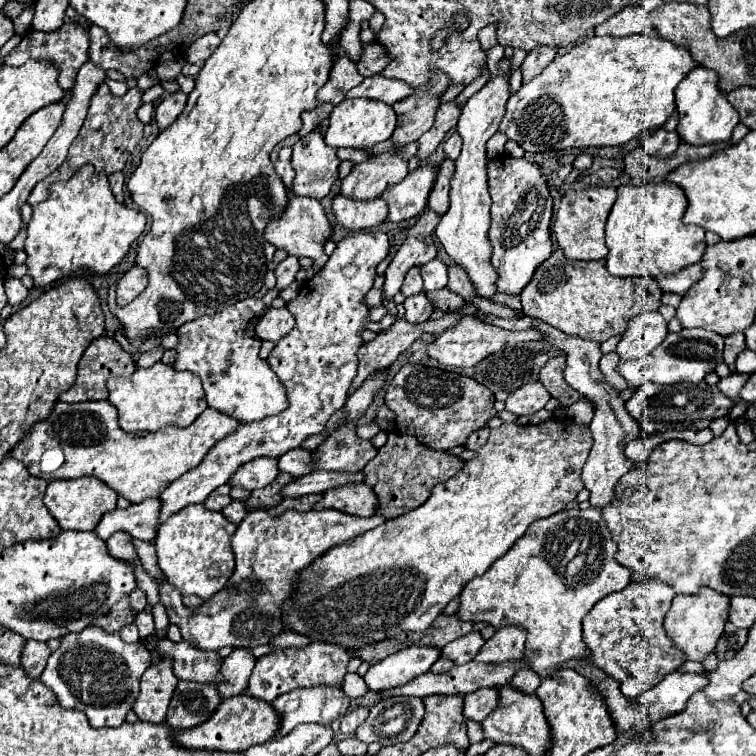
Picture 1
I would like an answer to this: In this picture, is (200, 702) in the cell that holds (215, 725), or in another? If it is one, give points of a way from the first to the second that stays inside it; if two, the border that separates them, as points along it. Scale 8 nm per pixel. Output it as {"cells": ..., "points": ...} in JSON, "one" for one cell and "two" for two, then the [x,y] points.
{"cells":"two","points":[[171,729],[188,730],[188,728],[195,728],[198,724],[202,724],[216,711],[221,699]]}

